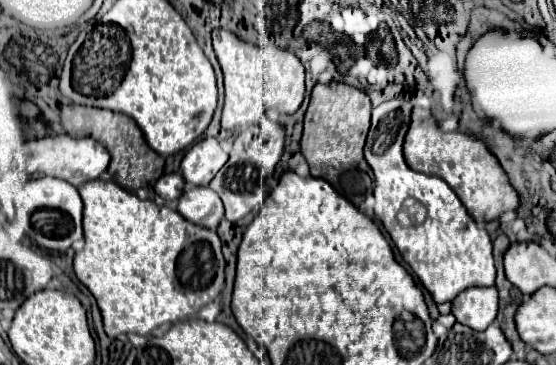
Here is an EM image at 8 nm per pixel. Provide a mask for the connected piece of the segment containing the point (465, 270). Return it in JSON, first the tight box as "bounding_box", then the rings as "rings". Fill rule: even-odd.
{"bounding_box":[364,99,494,305],"rings":[[[390,99],[372,109],[372,125],[364,147],[364,157],[374,171],[374,213],[390,233],[402,259],[412,267],[420,283],[440,305],[452,301],[468,287],[494,285],[492,241],[466,213],[456,193],[446,181],[412,171],[402,157],[406,125],[410,123],[410,99]]]}

